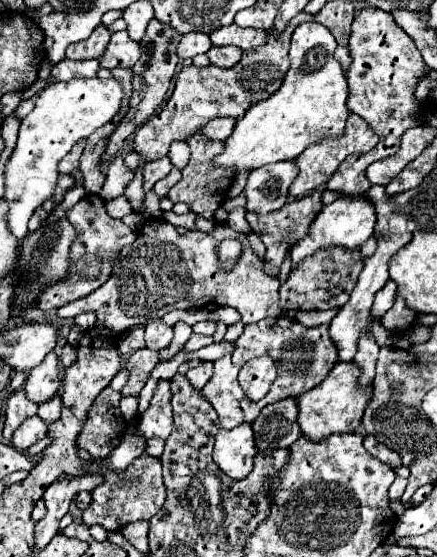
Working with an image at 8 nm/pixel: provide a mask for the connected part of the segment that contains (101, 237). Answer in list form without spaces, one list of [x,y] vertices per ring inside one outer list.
[[[87,195],[85,199],[81,199],[67,213],[67,217],[79,229],[79,239],[71,245],[71,271],[65,281],[53,283],[43,291],[43,295],[39,297],[39,309],[43,309],[43,311],[63,307],[63,305],[67,305],[75,299],[87,297],[87,295],[91,295],[91,291],[99,289],[109,279],[113,261],[117,259],[121,247],[133,243],[133,239],[135,239],[133,229],[129,229],[123,221],[113,219],[105,211],[105,201],[99,195]]]

